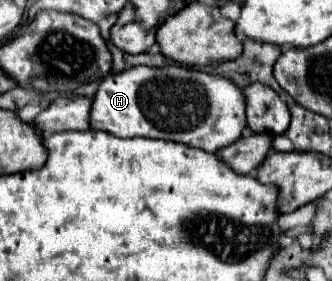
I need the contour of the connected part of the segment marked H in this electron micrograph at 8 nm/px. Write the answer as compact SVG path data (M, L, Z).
M132 67L108 75L94 97L90 127L116 137L150 137L184 143L208 153L232 145L248 129L246 101L240 87L228 77L212 75L194 67Z

